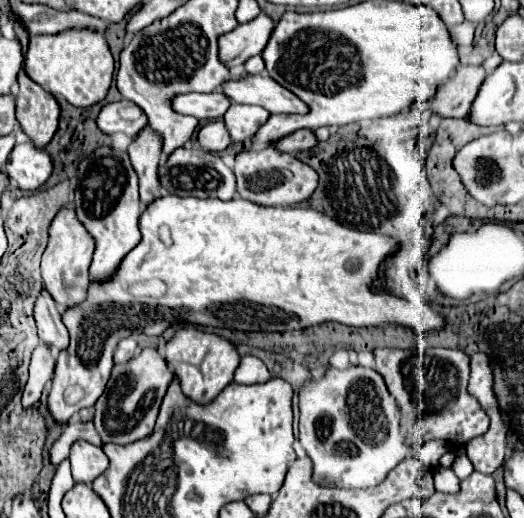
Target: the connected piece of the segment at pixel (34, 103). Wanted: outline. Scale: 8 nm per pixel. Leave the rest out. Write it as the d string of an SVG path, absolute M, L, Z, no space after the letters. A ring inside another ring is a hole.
M22 70L18 76L20 92L16 96L16 120L36 148L44 148L58 128L58 102L50 92L40 88Z

